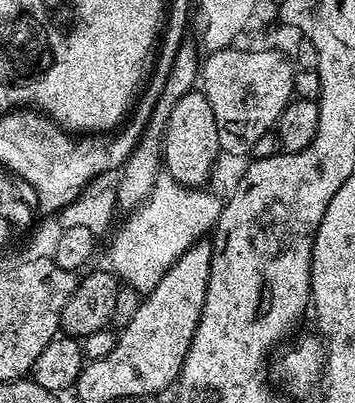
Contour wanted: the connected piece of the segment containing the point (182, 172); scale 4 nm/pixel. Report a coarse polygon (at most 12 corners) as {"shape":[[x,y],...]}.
{"shape":[[203,91],[178,98],[162,137],[163,171],[196,190],[221,159]]}

